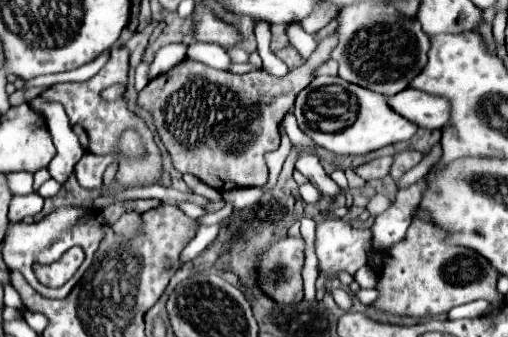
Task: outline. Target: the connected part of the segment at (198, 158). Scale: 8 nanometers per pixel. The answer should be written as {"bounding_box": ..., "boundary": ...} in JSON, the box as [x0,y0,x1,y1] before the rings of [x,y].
{"bounding_box":[138,33,338,193],"boundary":[[[338,33],[320,39],[310,59],[282,79],[276,79],[266,71],[232,75],[184,59],[168,73],[152,79],[138,95],[138,105],[152,113],[156,125],[160,119],[160,139],[180,173],[194,173],[200,181],[220,193],[258,187],[268,179],[264,153],[280,147],[278,121],[294,107],[298,91],[314,79],[316,67],[330,59],[336,43]]]}

